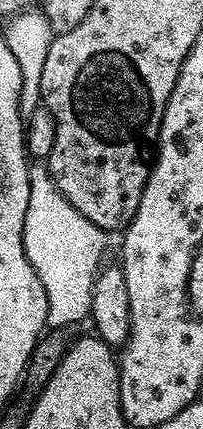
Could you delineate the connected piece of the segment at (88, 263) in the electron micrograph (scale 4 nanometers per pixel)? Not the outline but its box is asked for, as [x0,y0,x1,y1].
[23,165,108,332]

